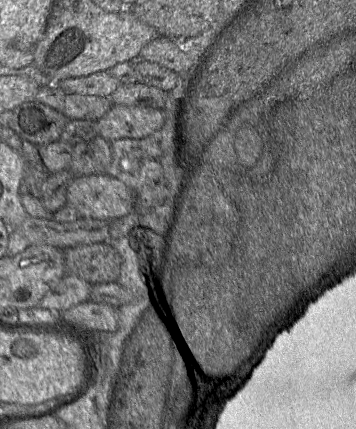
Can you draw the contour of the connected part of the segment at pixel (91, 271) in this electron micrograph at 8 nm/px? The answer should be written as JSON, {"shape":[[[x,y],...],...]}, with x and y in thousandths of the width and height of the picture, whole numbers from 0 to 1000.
{"shape":[[[303,564],[228,571],[180,583],[191,639],[256,664],[326,657],[340,629],[340,597]]]}

